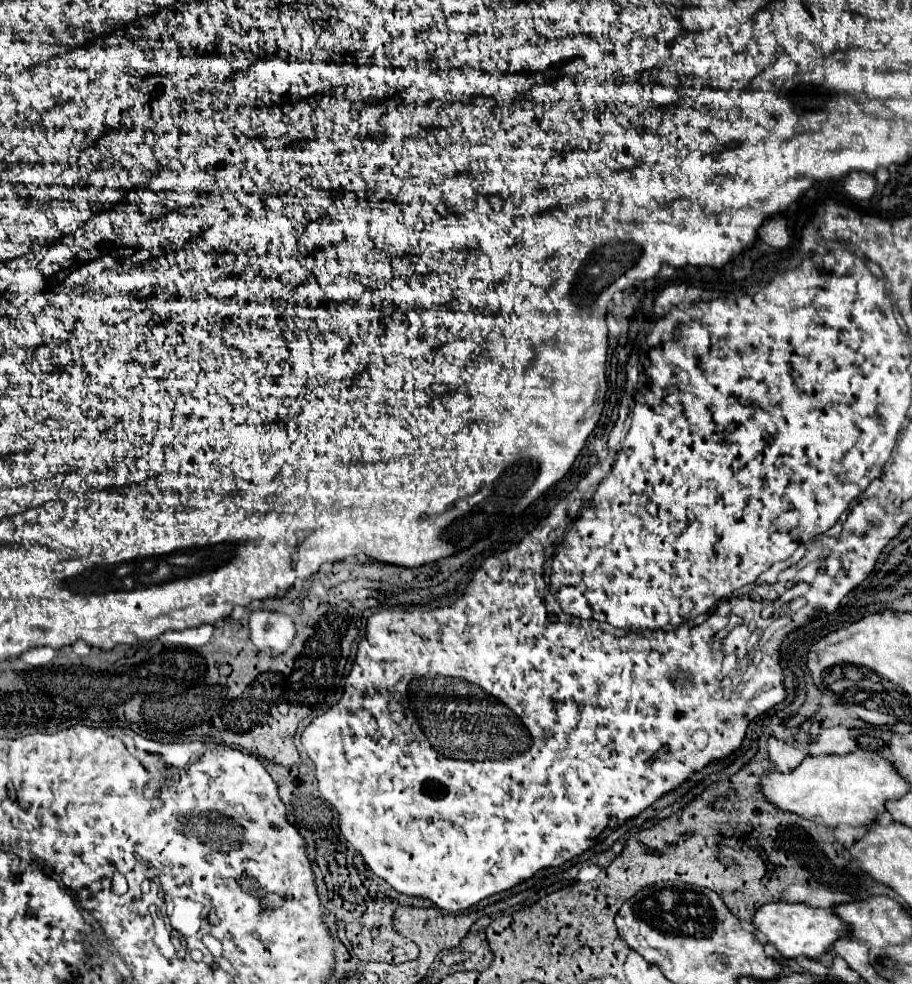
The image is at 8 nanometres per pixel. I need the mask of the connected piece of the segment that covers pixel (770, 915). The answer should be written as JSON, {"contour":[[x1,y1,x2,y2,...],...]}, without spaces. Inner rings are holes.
{"contour":[[782,901,762,905,756,911,752,923,756,931,766,937,768,943,772,943,784,957,790,957,790,959,798,955,818,959,828,947,832,947,832,943,838,937,842,937,848,931,846,923,840,921,832,909,814,909,802,903,782,903]]}

